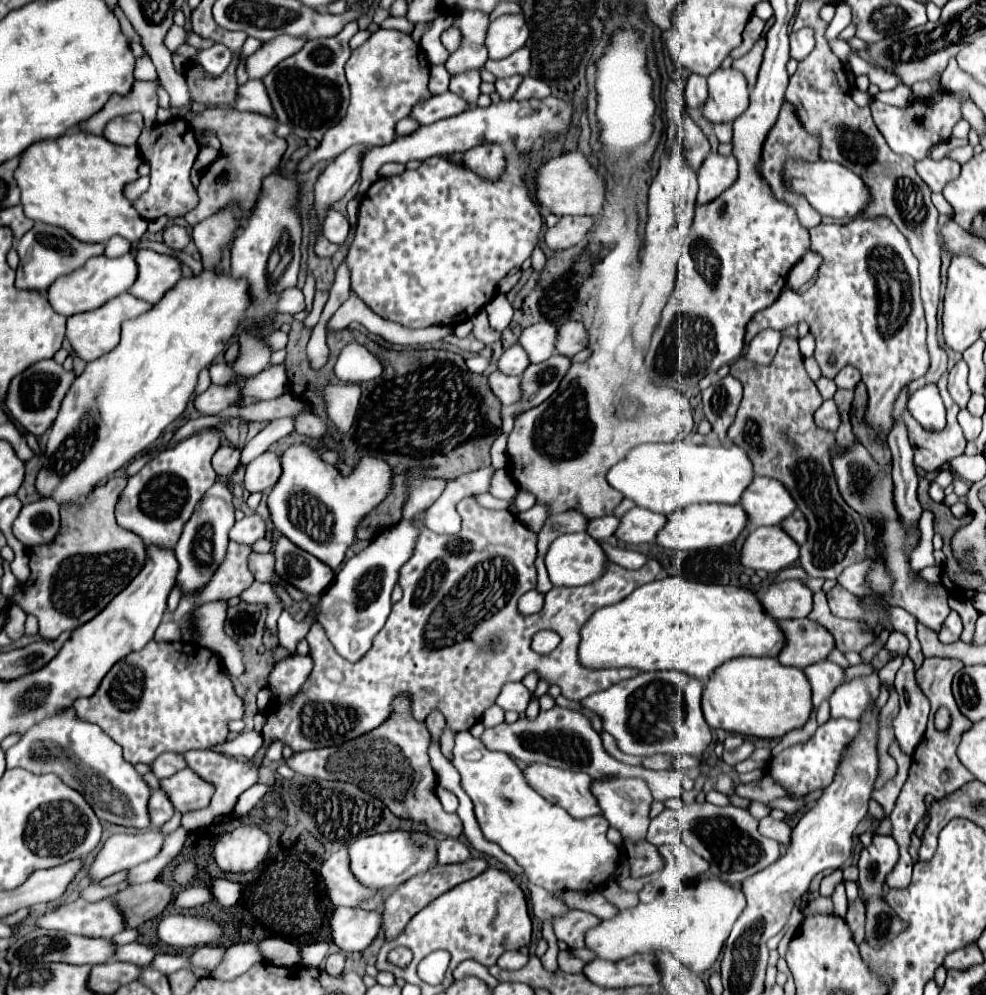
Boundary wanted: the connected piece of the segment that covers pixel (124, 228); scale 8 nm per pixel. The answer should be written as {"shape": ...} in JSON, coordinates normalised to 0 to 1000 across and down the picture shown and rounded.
{"shape":[[[78,132],[72,136],[62,136],[60,140],[48,140],[44,144],[31,144],[27,152],[19,158],[19,168],[15,170],[15,182],[21,190],[21,206],[29,220],[48,226],[58,226],[76,236],[76,240],[86,244],[106,244],[115,236],[123,236],[129,242],[141,242],[149,232],[149,222],[137,212],[137,208],[125,198],[125,188],[137,182],[139,168],[145,164],[141,148],[123,148],[111,144],[104,136],[92,136],[88,132]]]}

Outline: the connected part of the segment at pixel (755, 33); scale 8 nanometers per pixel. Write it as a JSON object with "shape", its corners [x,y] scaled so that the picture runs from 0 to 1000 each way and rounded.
{"shape":[[[764,15],[764,17],[760,19],[760,23],[758,23],[756,31],[754,31],[754,43],[752,43],[752,47],[749,47],[749,49],[745,49],[745,51],[741,51],[741,57],[745,59],[745,57],[756,55],[756,53],[764,47],[764,43],[772,37],[774,27],[776,27],[776,21],[772,21],[770,17],[766,17],[766,15]]]}

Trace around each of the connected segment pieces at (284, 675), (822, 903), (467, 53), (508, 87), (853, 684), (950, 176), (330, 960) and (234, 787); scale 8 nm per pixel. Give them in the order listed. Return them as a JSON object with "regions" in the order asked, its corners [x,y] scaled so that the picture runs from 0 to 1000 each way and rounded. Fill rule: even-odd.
{"regions":[[[[297,656],[283,662],[273,676],[273,692],[277,695],[279,709],[290,707],[297,696],[301,696],[315,672],[317,664],[313,658]]],[[[827,899],[823,906],[820,906],[820,912],[814,916],[816,922],[827,922],[827,920],[843,920],[845,916],[845,908],[841,902],[833,902],[833,899]]],[[[470,11],[461,15],[459,25],[468,29],[470,43],[461,53],[457,53],[455,61],[451,63],[455,75],[466,75],[478,69],[486,71],[494,61],[492,33],[496,27],[496,17],[488,11]]],[[[520,75],[514,79],[504,79],[502,87],[504,87],[504,93],[508,95],[508,99],[520,99],[528,81],[530,81],[530,77],[526,77],[526,75]]],[[[889,676],[865,680],[861,686],[855,686],[843,698],[843,721],[857,721],[857,723],[871,723],[875,713],[883,711],[894,692],[894,682]]],[[[936,160],[936,162],[930,162],[928,166],[930,174],[934,176],[934,180],[948,192],[956,192],[956,188],[971,180],[973,178],[973,172],[975,172],[975,166],[967,160],[954,160],[954,162],[948,162],[948,160]]],[[[336,958],[330,966],[330,976],[334,980],[346,980],[350,972],[350,960],[348,958]]],[[[190,755],[188,757],[188,765],[190,769],[200,775],[208,785],[214,785],[218,789],[218,799],[214,803],[214,809],[210,813],[200,813],[200,815],[192,815],[186,819],[186,825],[184,829],[190,833],[190,835],[198,835],[202,831],[210,831],[214,829],[216,821],[218,819],[230,819],[238,813],[238,807],[242,803],[242,799],[246,795],[251,795],[255,789],[259,789],[263,785],[263,773],[265,773],[265,767],[259,767],[259,761],[253,763],[248,769],[239,769],[239,765],[233,766],[233,761],[228,761],[224,757],[218,757],[218,755]]]]}

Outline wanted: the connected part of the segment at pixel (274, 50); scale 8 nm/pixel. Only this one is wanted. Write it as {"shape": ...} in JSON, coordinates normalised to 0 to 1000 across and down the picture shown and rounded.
{"shape":[[[285,35],[275,41],[269,41],[269,47],[265,47],[263,51],[251,57],[248,71],[253,73],[253,79],[267,79],[281,63],[299,55],[309,43],[311,39],[299,39],[293,35]]]}

